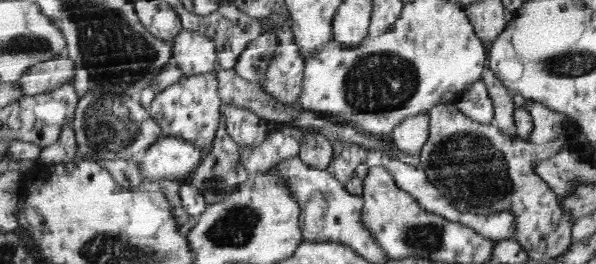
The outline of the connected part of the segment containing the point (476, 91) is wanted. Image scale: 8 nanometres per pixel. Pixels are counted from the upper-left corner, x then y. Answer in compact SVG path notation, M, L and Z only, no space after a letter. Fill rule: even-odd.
M470 84L459 103L462 113L466 113L468 117L474 121L482 122L490 125L494 123L495 107L493 98L490 93L483 89L482 85Z

